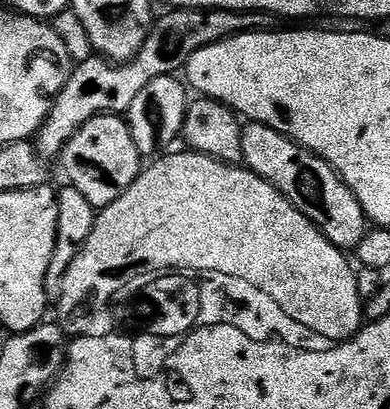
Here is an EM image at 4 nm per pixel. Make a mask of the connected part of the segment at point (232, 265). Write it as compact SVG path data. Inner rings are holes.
M167 152L151 160L138 174L132 187L128 187L128 191L124 191L120 199L107 205L95 216L92 235L88 235L76 259L72 259L68 271L62 276L62 282L58 284L56 324L63 334L75 338L89 337L92 333L90 325L98 321L97 336L108 339L123 337L130 339L132 345L136 345L132 351L136 359L134 363L140 363L140 337L150 340L152 365L160 365L162 359L174 357L174 347L180 347L183 342L189 341L190 337L198 333L207 333L209 329L234 329L234 333L242 333L242 337L246 337L250 345L266 345L266 349L275 353L281 350L285 350L286 353L306 353L306 357L315 355L320 357L322 353L334 353L334 345L340 345L354 337L364 325L364 300L357 294L356 269L352 261L350 266L350 261L346 258L349 256L343 250L336 248L276 186L269 185L249 169L238 165L226 165L222 161L206 157L203 153L174 152ZM282 315L296 325L280 325Z

